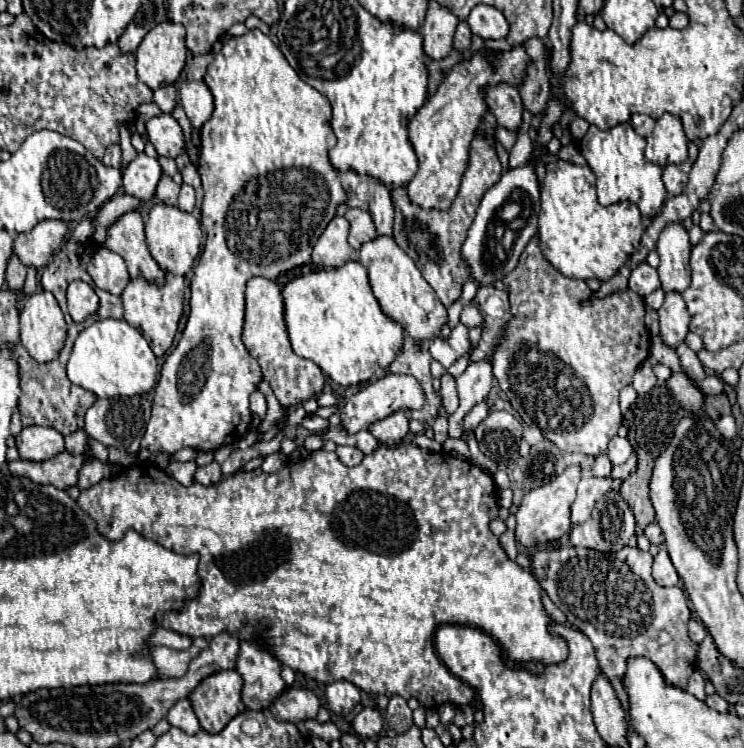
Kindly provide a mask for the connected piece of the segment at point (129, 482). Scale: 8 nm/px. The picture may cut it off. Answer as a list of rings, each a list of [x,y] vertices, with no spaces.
[[[402,443],[402,445],[398,445],[398,447],[380,445],[372,455],[366,455],[364,461],[362,461],[360,465],[356,465],[356,467],[346,467],[346,465],[336,457],[336,453],[328,453],[328,451],[324,451],[324,449],[318,449],[318,451],[314,451],[308,459],[298,461],[298,463],[294,463],[294,465],[288,463],[288,465],[286,465],[284,469],[280,469],[278,473],[260,473],[260,475],[256,475],[254,471],[238,471],[238,473],[234,473],[234,475],[224,477],[220,483],[214,483],[214,485],[208,485],[208,487],[206,487],[206,485],[200,485],[200,483],[192,483],[192,485],[184,487],[184,485],[180,485],[176,479],[172,479],[170,475],[166,475],[162,469],[158,469],[158,467],[154,467],[154,465],[132,465],[132,467],[126,467],[120,475],[110,477],[110,479],[102,479],[98,485],[80,491],[80,497],[76,499],[76,503],[78,503],[78,507],[80,507],[84,513],[88,513],[88,515],[94,519],[98,533],[100,533],[102,537],[106,537],[108,541],[120,541],[128,529],[134,529],[134,531],[138,531],[144,539],[152,539],[152,541],[156,541],[158,545],[162,545],[162,547],[166,547],[166,549],[170,549],[170,551],[176,551],[176,553],[182,553],[182,555],[192,555],[192,553],[196,553],[196,555],[200,557],[200,563],[198,563],[198,577],[200,577],[198,595],[196,595],[194,599],[186,599],[184,605],[182,605],[182,609],[178,609],[178,611],[166,611],[166,613],[158,619],[158,625],[160,625],[160,627],[172,629],[172,631],[182,633],[182,635],[188,635],[190,639],[196,639],[196,637],[210,639],[210,637],[214,637],[214,635],[218,635],[218,633],[222,633],[222,631],[226,631],[226,629],[238,629],[238,637],[242,637],[242,639],[258,639],[258,637],[264,637],[264,639],[268,641],[268,645],[270,645],[270,651],[272,651],[284,665],[288,665],[290,669],[300,671],[300,673],[304,673],[306,677],[310,677],[310,679],[314,679],[314,681],[320,681],[320,683],[334,683],[334,681],[344,679],[344,681],[354,683],[358,689],[362,689],[362,691],[366,691],[366,693],[370,693],[370,695],[386,695],[386,697],[400,695],[400,697],[404,697],[404,699],[416,697],[416,699],[420,701],[420,705],[422,705],[422,707],[428,707],[428,709],[440,707],[440,705],[444,705],[444,703],[452,703],[452,705],[456,705],[456,707],[470,705],[470,703],[474,701],[474,689],[472,689],[468,683],[464,683],[462,679],[454,677],[454,675],[446,669],[446,665],[440,661],[440,657],[436,655],[432,635],[434,635],[436,629],[440,627],[440,621],[438,621],[438,617],[436,617],[438,613],[444,613],[444,625],[450,623],[450,625],[468,625],[468,627],[478,627],[478,629],[482,629],[486,635],[490,635],[494,641],[498,641],[498,645],[502,647],[502,653],[504,653],[504,657],[508,657],[508,661],[514,661],[514,663],[542,661],[544,665],[556,665],[556,663],[562,663],[562,661],[568,657],[568,643],[566,643],[566,639],[564,639],[562,635],[552,635],[552,633],[550,633],[552,617],[546,613],[546,609],[544,609],[544,605],[542,605],[542,587],[540,587],[540,583],[536,581],[536,577],[534,577],[532,573],[524,571],[522,567],[518,567],[514,561],[510,561],[510,559],[506,557],[506,553],[502,551],[498,539],[496,539],[496,537],[492,535],[492,531],[488,529],[490,519],[494,519],[494,517],[498,515],[496,485],[494,485],[492,477],[490,477],[486,471],[482,471],[478,465],[468,463],[468,461],[458,459],[458,457],[454,457],[454,455],[448,455],[448,453],[430,453],[430,451],[422,451],[422,449],[414,447],[412,443]]]

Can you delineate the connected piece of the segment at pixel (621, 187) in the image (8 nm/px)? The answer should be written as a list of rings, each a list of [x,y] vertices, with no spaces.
[[[620,123],[608,131],[590,125],[588,133],[580,139],[580,151],[596,175],[598,203],[612,205],[618,201],[632,201],[644,217],[656,217],[666,201],[666,187],[662,183],[662,167],[644,159],[646,141],[632,129],[630,123]]]

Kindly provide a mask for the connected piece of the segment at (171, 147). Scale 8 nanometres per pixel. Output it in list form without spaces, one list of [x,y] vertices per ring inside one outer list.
[[[164,113],[162,117],[150,119],[146,123],[146,131],[148,131],[148,137],[150,137],[152,145],[156,147],[158,155],[176,159],[178,155],[182,155],[186,151],[184,131],[172,115]]]

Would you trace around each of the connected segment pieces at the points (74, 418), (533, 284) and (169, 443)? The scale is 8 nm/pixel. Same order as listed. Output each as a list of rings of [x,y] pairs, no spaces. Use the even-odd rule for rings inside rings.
[[[66,317],[66,323],[68,323],[68,339],[66,339],[66,345],[64,345],[64,349],[62,349],[62,353],[60,353],[60,357],[56,361],[50,361],[50,363],[36,363],[34,361],[32,363],[28,351],[20,343],[16,343],[16,347],[14,347],[14,357],[16,357],[18,365],[20,365],[22,395],[20,395],[18,407],[20,407],[20,413],[22,413],[24,427],[28,427],[28,425],[46,425],[46,427],[54,427],[62,435],[70,435],[70,433],[84,427],[84,413],[96,401],[94,393],[88,393],[86,389],[74,385],[66,377],[66,361],[70,357],[76,335],[80,333],[80,323],[74,323],[70,317]]]
[[[538,237],[528,243],[518,267],[504,279],[504,285],[510,295],[514,317],[506,327],[504,343],[492,357],[494,377],[502,391],[508,395],[522,421],[530,427],[538,427],[546,439],[558,445],[558,449],[592,457],[606,453],[608,441],[616,437],[622,425],[622,413],[618,407],[620,389],[632,381],[634,371],[646,361],[650,349],[642,299],[626,289],[588,303],[588,297],[592,295],[588,285],[582,279],[568,279],[556,271],[550,261],[542,257]]]
[[[252,29],[242,37],[232,37],[208,65],[204,81],[214,95],[214,115],[202,125],[198,161],[204,187],[202,227],[206,231],[206,245],[190,283],[192,297],[188,323],[182,331],[182,339],[162,365],[152,401],[152,419],[140,441],[144,449],[156,455],[176,453],[184,447],[214,451],[246,437],[252,425],[250,395],[262,381],[260,365],[240,339],[246,281],[256,275],[276,279],[280,273],[308,263],[314,241],[318,241],[326,225],[334,219],[338,205],[346,201],[346,191],[340,185],[338,173],[328,161],[330,139],[334,139],[330,127],[330,101],[298,77],[268,35],[260,29]],[[242,247],[248,251],[248,257],[240,253]]]

